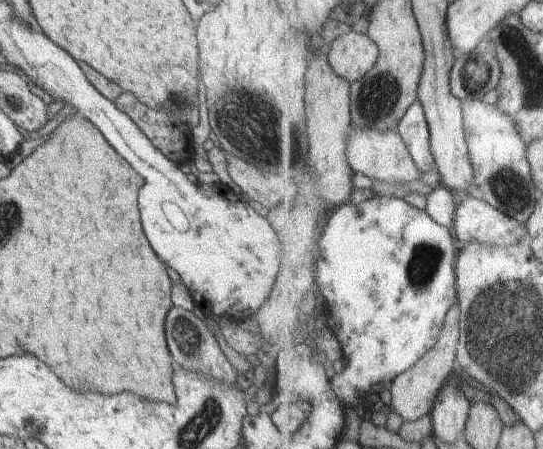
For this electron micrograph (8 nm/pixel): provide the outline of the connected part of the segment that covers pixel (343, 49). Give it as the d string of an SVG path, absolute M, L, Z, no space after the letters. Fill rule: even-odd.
M351 30L340 35L329 49L337 73L352 82L363 79L378 63L382 49L368 32Z

